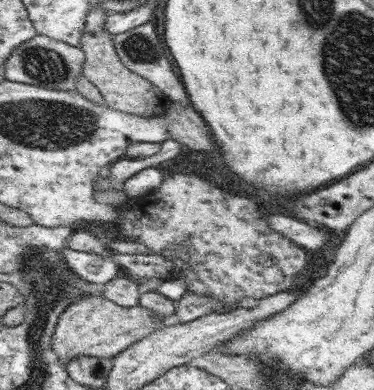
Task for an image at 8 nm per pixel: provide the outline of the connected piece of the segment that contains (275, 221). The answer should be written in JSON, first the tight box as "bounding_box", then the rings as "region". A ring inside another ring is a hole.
{"bounding_box":[266,213,328,251],"region":[[[284,213],[281,215],[269,215],[266,217],[269,226],[277,234],[281,234],[283,238],[289,238],[299,248],[309,251],[323,251],[327,249],[328,237],[325,237],[324,230],[317,230],[314,226],[309,226],[303,221],[289,215],[286,217]]]}

